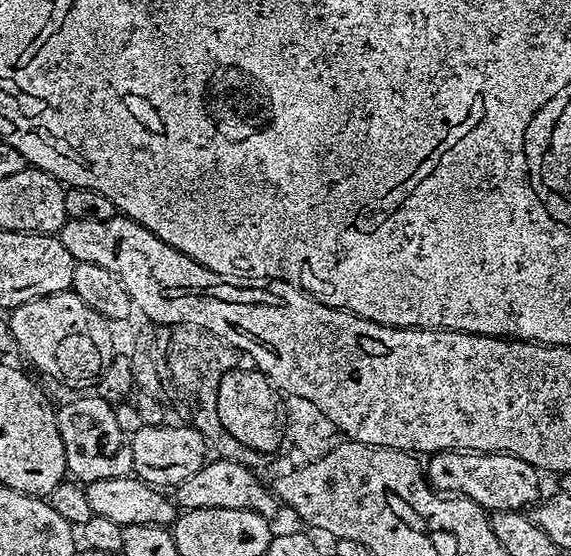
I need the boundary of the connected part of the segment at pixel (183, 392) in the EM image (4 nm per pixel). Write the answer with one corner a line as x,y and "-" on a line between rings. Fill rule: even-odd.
177,325
170,331
173,332
170,333
169,340
165,343
163,367
167,372
168,382
171,387
171,382
173,382
173,387
177,390
177,395
181,398
186,413
189,414
188,422
204,437
206,444
212,450
213,447
217,450
216,458
235,461
239,465
254,469
262,469
261,467
267,466
271,459
270,452
256,451
251,449
251,445
243,445
243,441
238,441
234,435
227,433
223,421
219,421
217,412
219,381
228,371
234,370
238,366
237,348
231,346
227,340
220,339
218,335
212,335
204,327
-
167,370
169,370
169,375

